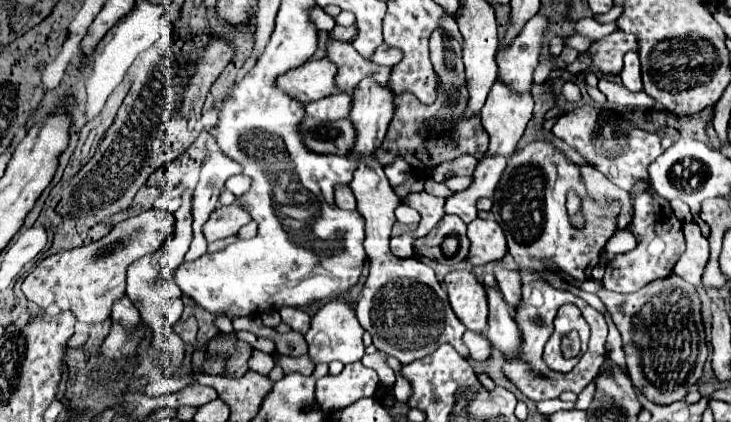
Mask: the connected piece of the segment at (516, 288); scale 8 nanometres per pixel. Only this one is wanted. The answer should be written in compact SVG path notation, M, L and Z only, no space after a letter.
M503 266L495 268L495 278L497 278L497 284L499 284L507 304L511 308L517 308L521 302L521 278L513 270L507 270Z

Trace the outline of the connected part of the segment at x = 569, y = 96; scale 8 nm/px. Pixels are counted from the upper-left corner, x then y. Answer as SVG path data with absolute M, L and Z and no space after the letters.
M568 81L563 85L562 94L570 102L577 102L581 99L579 87L572 81Z

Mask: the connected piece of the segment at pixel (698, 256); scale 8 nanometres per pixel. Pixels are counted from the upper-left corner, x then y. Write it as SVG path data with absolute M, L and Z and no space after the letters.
M695 222L683 226L683 234L687 240L687 250L675 264L675 274L693 286L701 286L701 278L709 260L709 240L701 234Z

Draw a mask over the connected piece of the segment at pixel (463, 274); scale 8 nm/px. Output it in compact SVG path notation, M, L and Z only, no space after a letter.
M469 268L449 272L445 284L457 318L467 326L467 330L483 332L487 328L487 296L483 284Z

